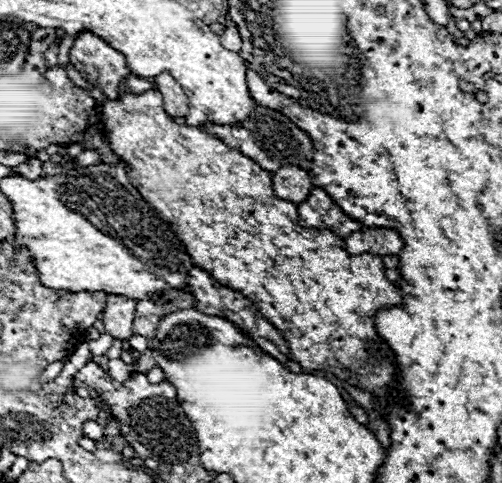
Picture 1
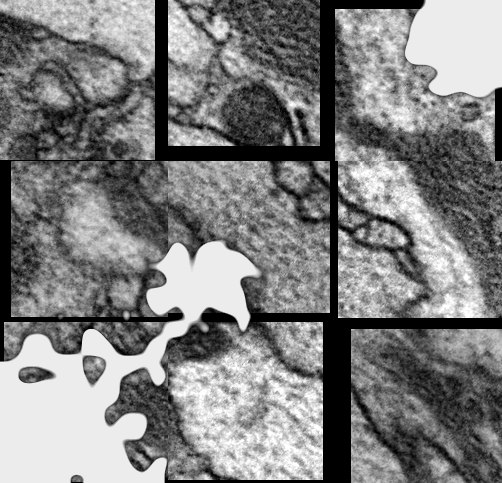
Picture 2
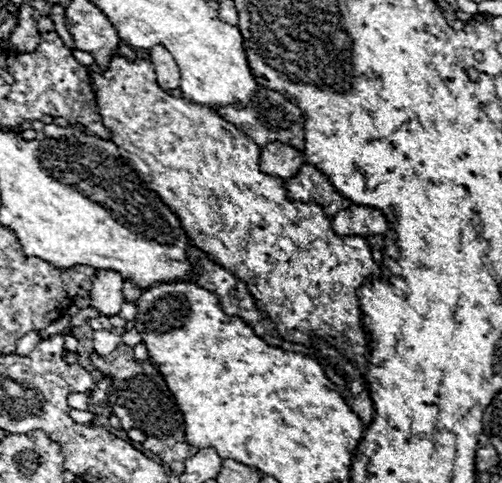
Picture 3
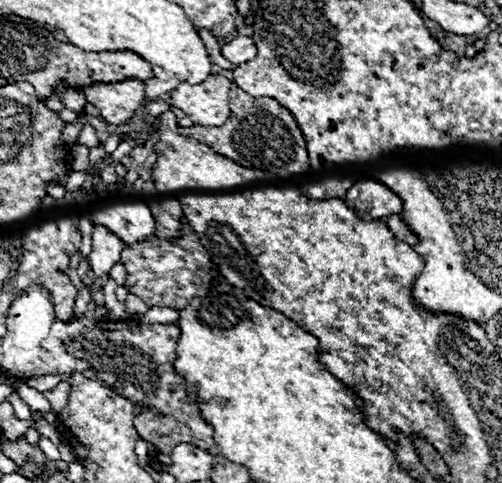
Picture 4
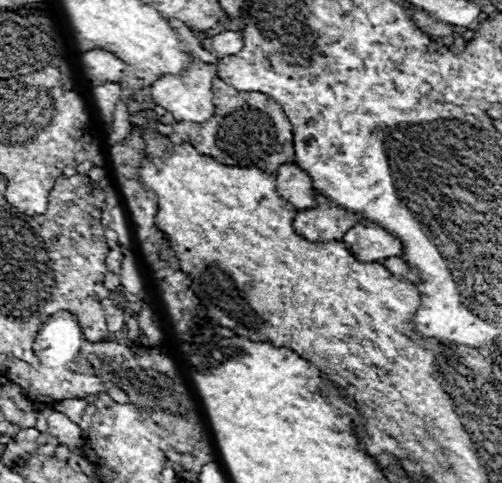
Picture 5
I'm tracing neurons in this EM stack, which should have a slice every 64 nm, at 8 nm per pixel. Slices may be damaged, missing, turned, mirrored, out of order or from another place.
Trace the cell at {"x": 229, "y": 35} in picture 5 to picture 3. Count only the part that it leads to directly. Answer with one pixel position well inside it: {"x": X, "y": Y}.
{"x": 227, "y": 13}

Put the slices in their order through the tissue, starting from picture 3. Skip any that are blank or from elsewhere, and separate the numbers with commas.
3, 1, 2, 4, 5

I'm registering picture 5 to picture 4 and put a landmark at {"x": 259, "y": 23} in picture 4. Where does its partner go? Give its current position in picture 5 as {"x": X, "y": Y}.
{"x": 245, "y": 19}

